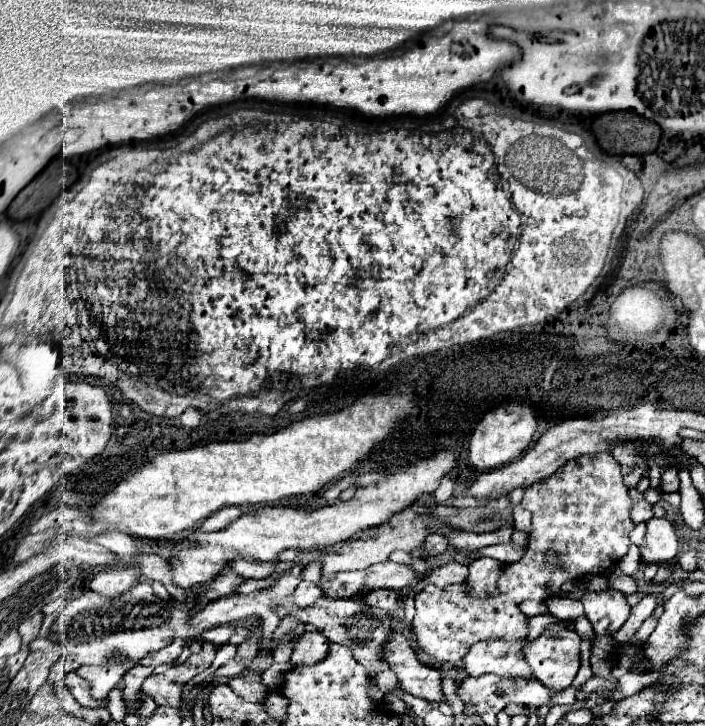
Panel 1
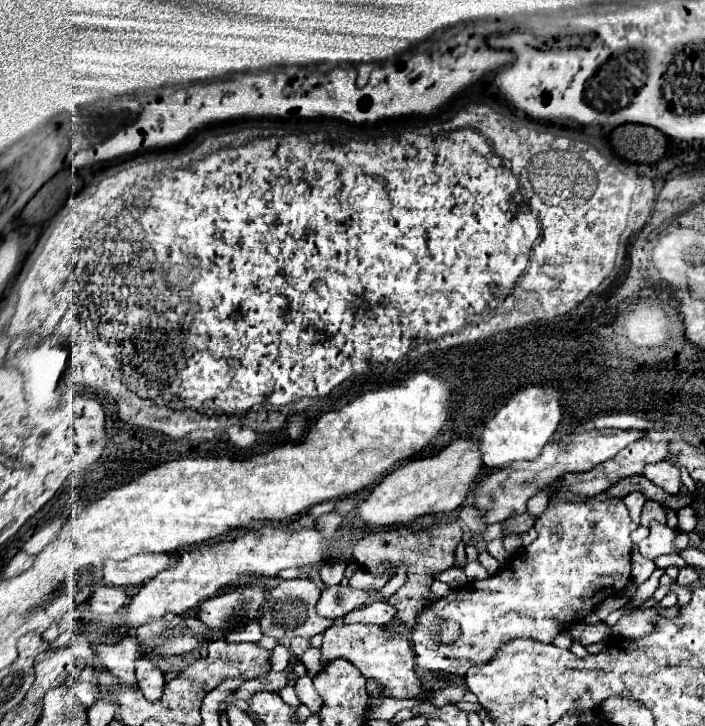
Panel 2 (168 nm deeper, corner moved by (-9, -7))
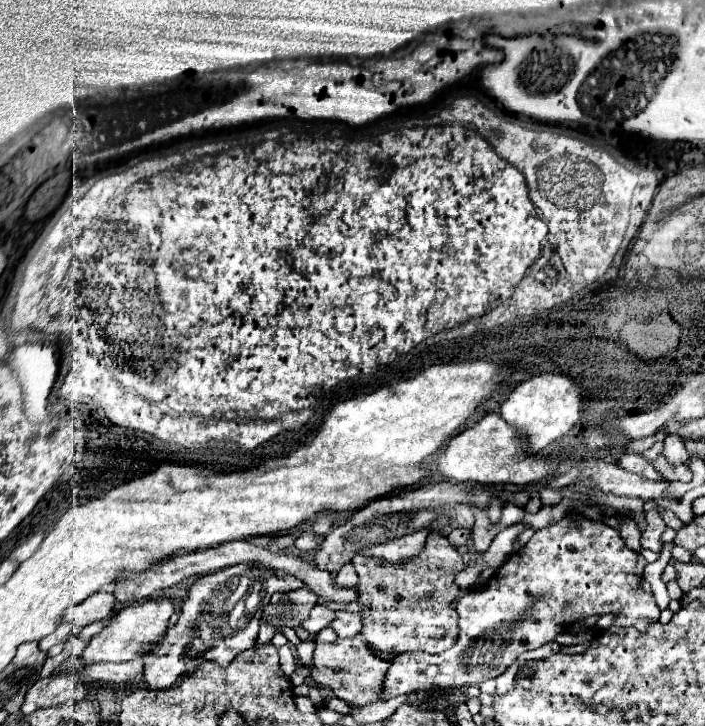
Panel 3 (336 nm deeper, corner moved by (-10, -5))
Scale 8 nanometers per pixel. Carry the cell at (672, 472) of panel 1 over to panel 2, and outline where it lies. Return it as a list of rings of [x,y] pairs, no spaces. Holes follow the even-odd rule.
[[[667,461],[645,465],[643,467],[643,477],[647,477],[651,483],[655,483],[657,487],[661,487],[667,493],[679,493],[679,487],[681,487],[679,469],[669,465]]]

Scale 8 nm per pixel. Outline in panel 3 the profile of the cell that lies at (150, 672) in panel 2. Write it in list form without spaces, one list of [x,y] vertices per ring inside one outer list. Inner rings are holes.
[[[234,565],[226,567],[218,573],[200,577],[184,597],[180,605],[180,617],[176,625],[168,627],[162,643],[154,643],[144,659],[144,679],[148,689],[168,689],[172,687],[178,677],[184,677],[196,669],[196,665],[202,659],[214,659],[220,665],[228,665],[230,659],[234,659],[238,653],[250,649],[256,643],[258,627],[260,627],[260,615],[266,603],[270,603],[272,593],[276,591],[292,591],[304,587],[304,581],[298,577],[286,575],[276,577],[274,573],[268,573],[266,567],[258,565]],[[198,637],[198,641],[204,641],[208,645],[202,655],[192,655],[192,641]]]

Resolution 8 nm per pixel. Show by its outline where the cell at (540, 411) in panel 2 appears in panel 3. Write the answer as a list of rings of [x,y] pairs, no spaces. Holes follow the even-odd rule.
[[[544,373],[544,375],[532,377],[528,381],[522,381],[502,403],[500,415],[510,427],[518,429],[528,439],[530,455],[540,453],[546,447],[558,443],[578,423],[578,419],[580,419],[580,389],[572,383],[572,379],[568,379],[564,375]]]

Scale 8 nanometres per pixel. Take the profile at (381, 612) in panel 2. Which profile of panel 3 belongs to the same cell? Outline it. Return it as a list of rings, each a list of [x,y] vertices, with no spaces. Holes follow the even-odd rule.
[[[336,611],[336,619],[332,623],[332,629],[340,637],[354,637],[362,631],[362,615],[360,613],[346,613],[346,611]]]

